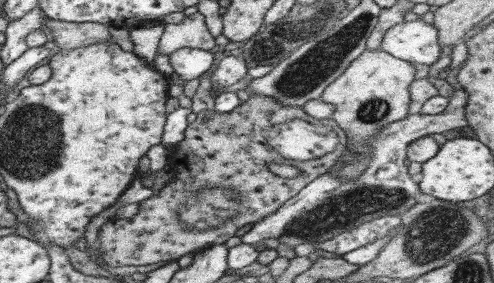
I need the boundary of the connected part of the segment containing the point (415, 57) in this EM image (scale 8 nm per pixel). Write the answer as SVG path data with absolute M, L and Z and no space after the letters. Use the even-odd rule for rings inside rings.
M420 18L401 21L383 33L380 50L398 60L430 66L437 61L440 51L437 30Z

